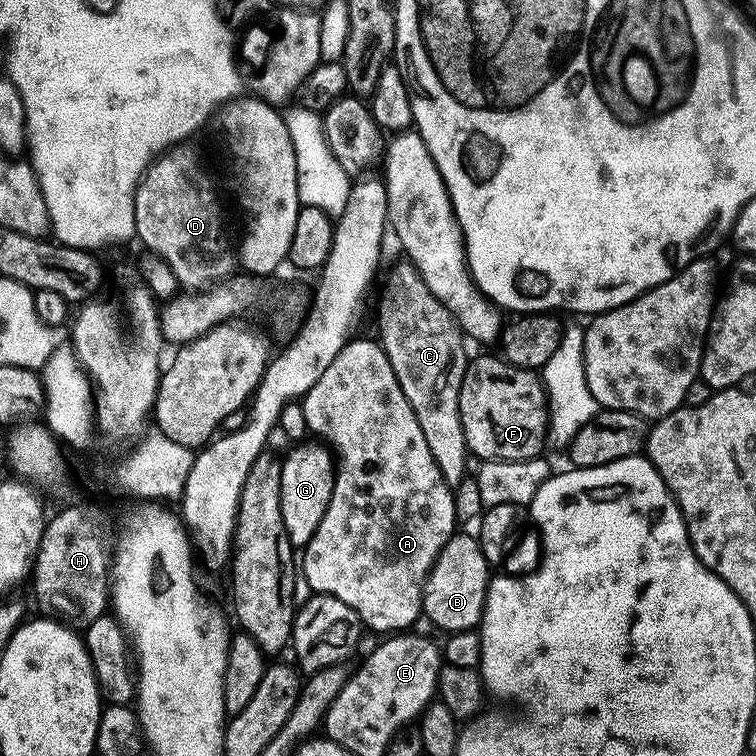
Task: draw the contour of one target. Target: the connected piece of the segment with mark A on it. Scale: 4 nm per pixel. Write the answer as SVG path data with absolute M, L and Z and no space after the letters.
M349 339L344 349L326 366L326 374L314 382L311 390L304 395L302 403L304 405L304 418L309 433L318 432L326 436L331 442L331 447L338 453L338 467L336 470L336 485L330 498L330 506L310 542L302 549L302 571L308 579L311 591L316 594L333 596L346 606L350 606L360 615L361 621L368 624L376 632L388 632L384 634L396 634L401 630L408 630L416 619L422 616L422 601L424 598L424 579L428 577L428 572L432 564L436 561L442 546L454 535L458 528L458 521L455 512L455 502L453 500L453 489L444 481L439 467L435 464L434 456L430 452L430 447L426 444L422 429L418 424L418 418L406 402L406 394L402 394L402 386L398 386L398 378L388 361L388 355L384 353L383 347L375 339L356 340Z

